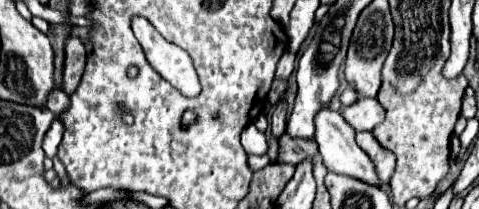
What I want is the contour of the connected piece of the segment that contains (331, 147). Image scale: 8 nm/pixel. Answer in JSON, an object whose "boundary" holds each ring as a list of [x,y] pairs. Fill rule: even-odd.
{"boundary":[[[323,108],[321,112],[317,112],[317,116],[313,118],[313,122],[315,122],[315,140],[319,144],[319,152],[323,156],[323,164],[327,166],[327,170],[337,172],[337,174],[347,174],[347,176],[359,178],[359,180],[363,180],[367,184],[377,184],[379,186],[377,174],[373,170],[373,162],[357,146],[357,142],[355,142],[355,130],[349,124],[345,124],[345,118],[339,112]]]}

